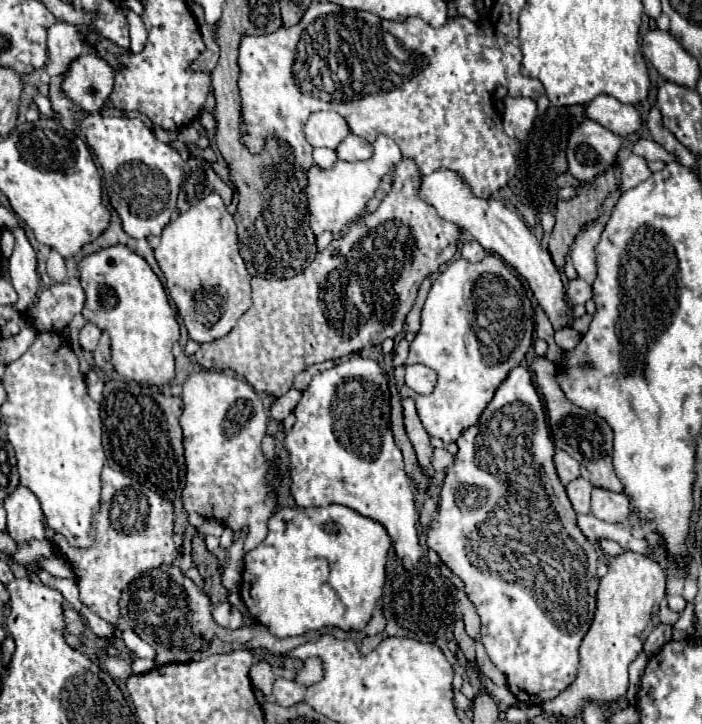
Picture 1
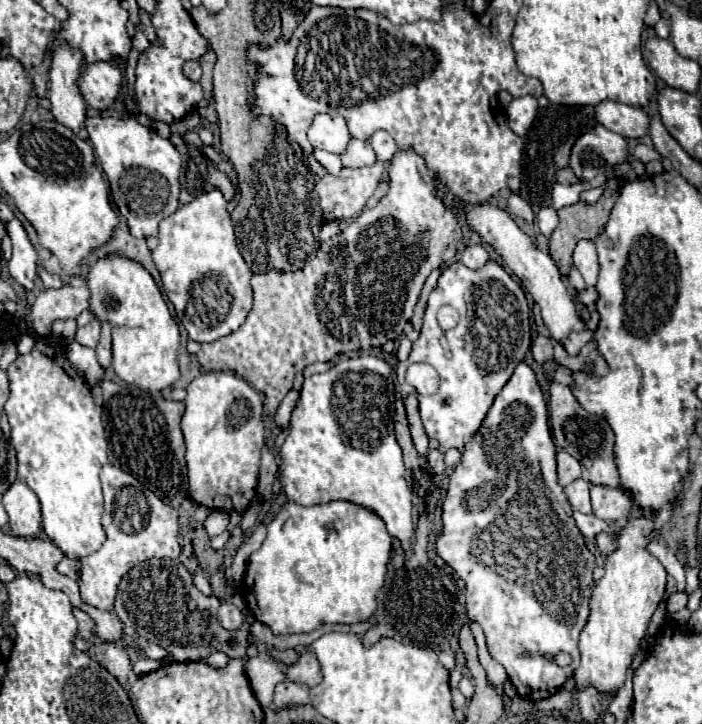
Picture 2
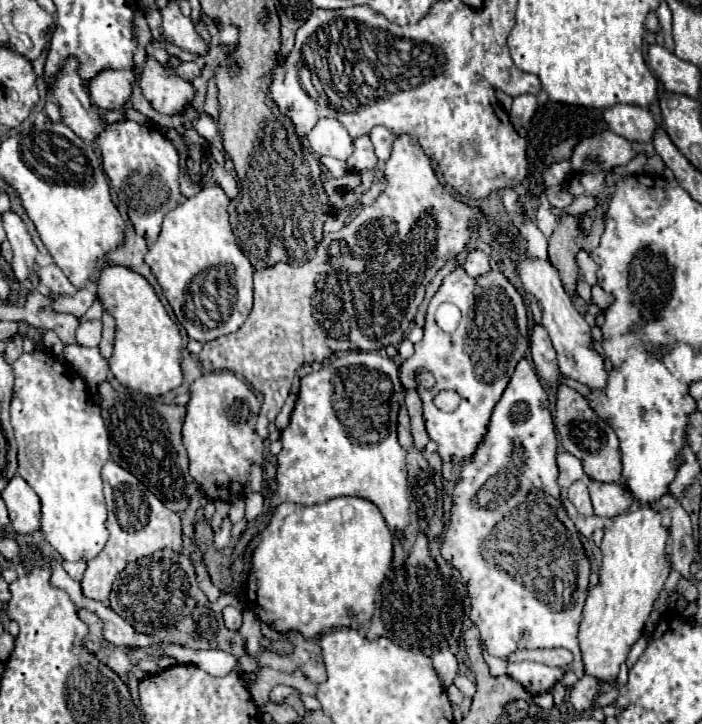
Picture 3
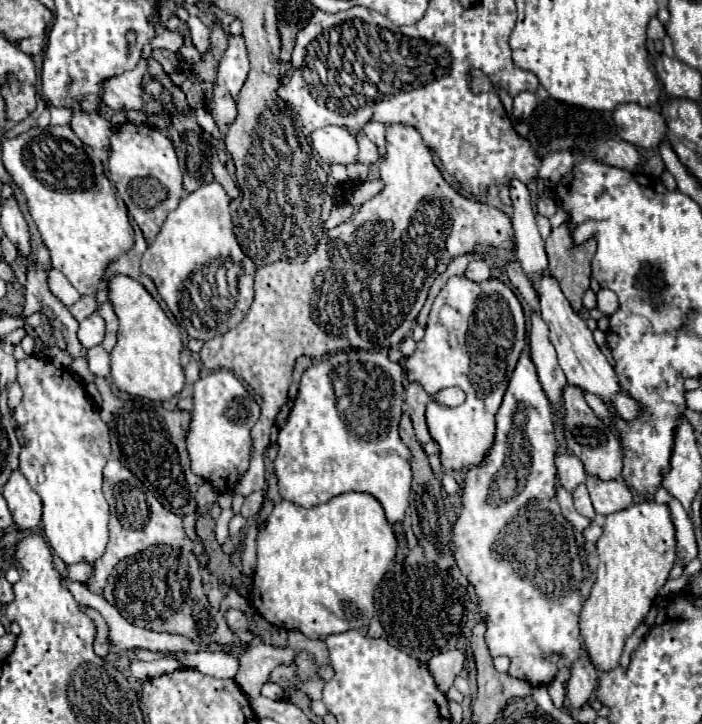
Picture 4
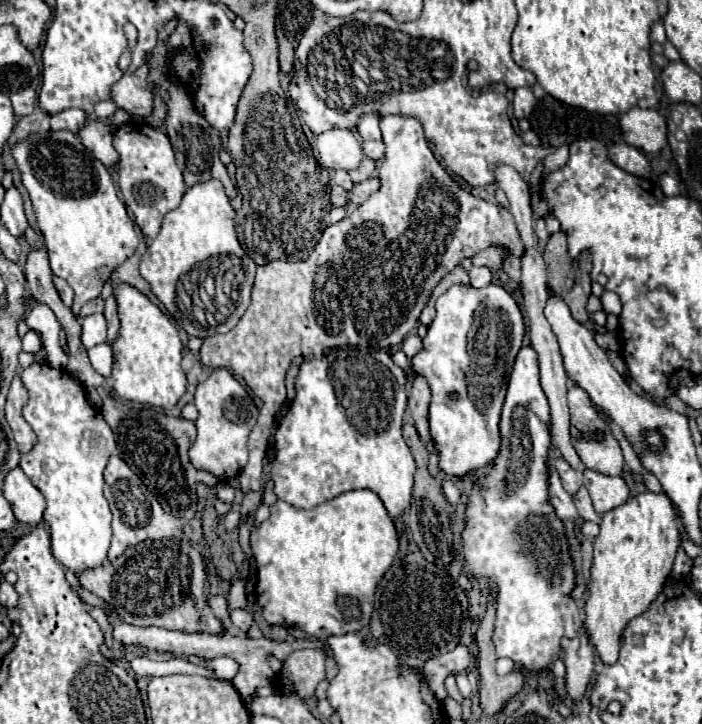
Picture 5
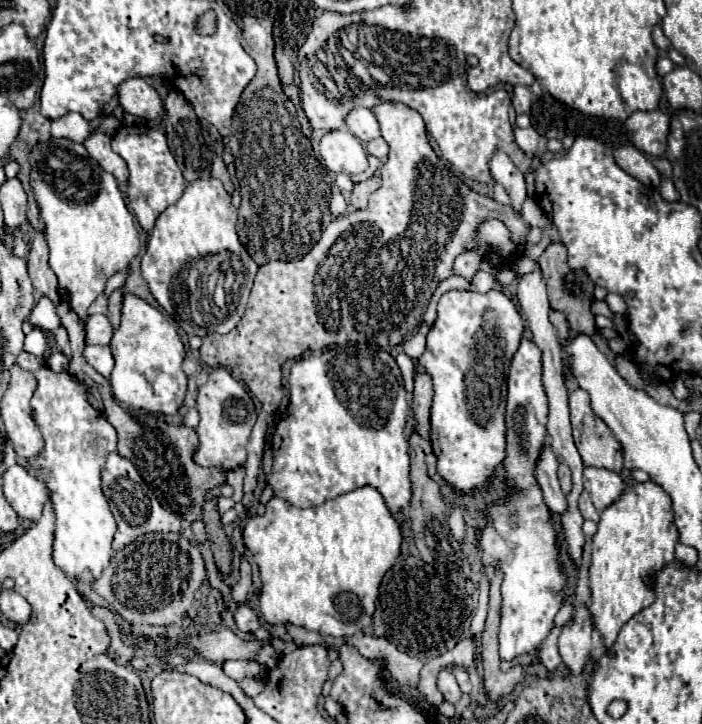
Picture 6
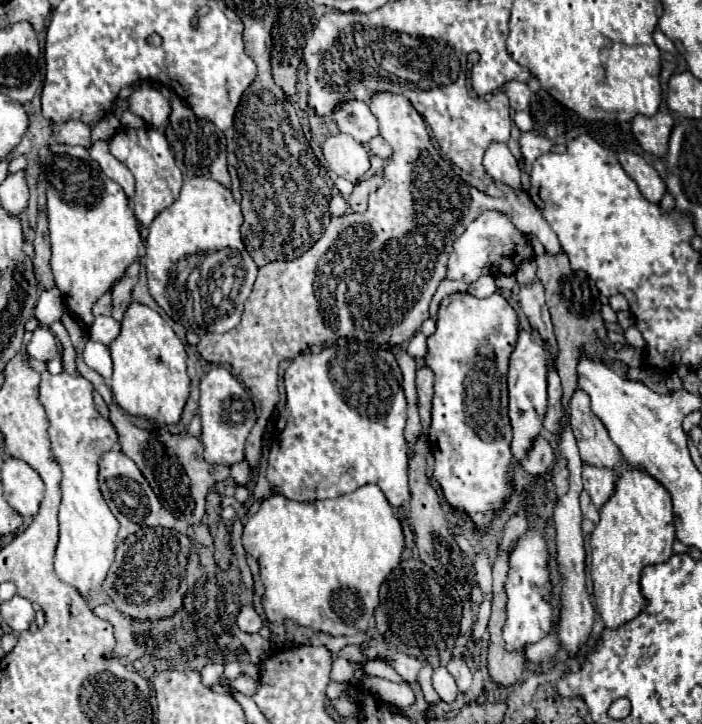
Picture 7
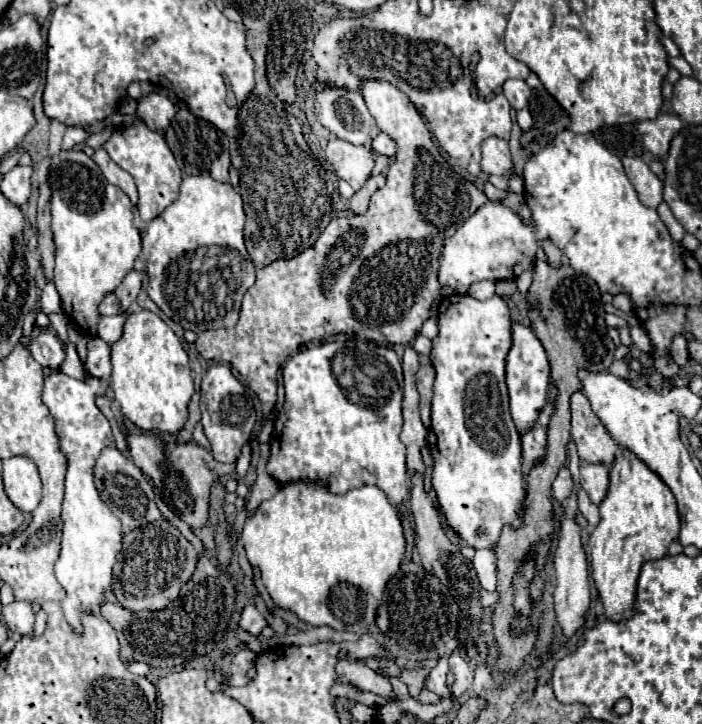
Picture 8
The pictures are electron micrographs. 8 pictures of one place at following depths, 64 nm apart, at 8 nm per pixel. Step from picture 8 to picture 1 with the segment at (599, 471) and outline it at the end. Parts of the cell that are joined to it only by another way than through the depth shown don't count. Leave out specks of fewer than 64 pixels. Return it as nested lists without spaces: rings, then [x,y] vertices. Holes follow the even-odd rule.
[[[604,488],[592,490],[592,514],[604,522],[622,522],[630,516],[630,500]]]

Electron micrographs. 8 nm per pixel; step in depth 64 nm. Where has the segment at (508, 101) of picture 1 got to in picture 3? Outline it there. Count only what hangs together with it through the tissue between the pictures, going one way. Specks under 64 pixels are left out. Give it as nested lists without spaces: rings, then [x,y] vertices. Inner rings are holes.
[[[522,94],[522,96],[514,98],[512,110],[510,110],[510,120],[516,130],[532,120],[536,106],[538,106],[538,102],[536,102],[536,96],[532,96],[532,94]]]

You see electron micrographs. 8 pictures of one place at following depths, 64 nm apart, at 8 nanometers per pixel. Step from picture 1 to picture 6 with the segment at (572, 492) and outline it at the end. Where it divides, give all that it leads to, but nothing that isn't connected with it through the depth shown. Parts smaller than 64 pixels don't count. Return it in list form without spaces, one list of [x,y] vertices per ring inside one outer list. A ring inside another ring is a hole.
[[[586,490],[580,494],[578,508],[580,508],[580,512],[582,512],[582,516],[584,516],[586,520],[598,522],[598,512],[596,512],[596,508],[594,508],[594,504],[592,504],[592,500],[590,500],[590,494],[588,494]]]

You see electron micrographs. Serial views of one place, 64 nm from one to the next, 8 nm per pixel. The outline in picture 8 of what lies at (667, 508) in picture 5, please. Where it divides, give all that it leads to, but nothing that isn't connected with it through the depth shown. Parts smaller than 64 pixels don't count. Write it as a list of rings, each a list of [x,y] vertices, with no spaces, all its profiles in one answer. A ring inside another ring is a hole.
[[[622,450],[610,466],[610,488],[600,504],[602,522],[590,534],[592,578],[610,622],[630,618],[636,602],[636,582],[644,562],[668,554],[668,546],[678,538],[680,518],[670,488],[632,452]]]

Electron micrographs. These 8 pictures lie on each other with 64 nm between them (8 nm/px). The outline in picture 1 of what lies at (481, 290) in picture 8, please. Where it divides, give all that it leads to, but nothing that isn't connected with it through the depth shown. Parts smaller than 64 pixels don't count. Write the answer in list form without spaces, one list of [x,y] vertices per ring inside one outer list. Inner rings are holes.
[[[470,240],[470,242],[462,244],[460,254],[462,254],[462,258],[466,258],[470,262],[480,262],[486,256],[486,250],[476,240]]]

